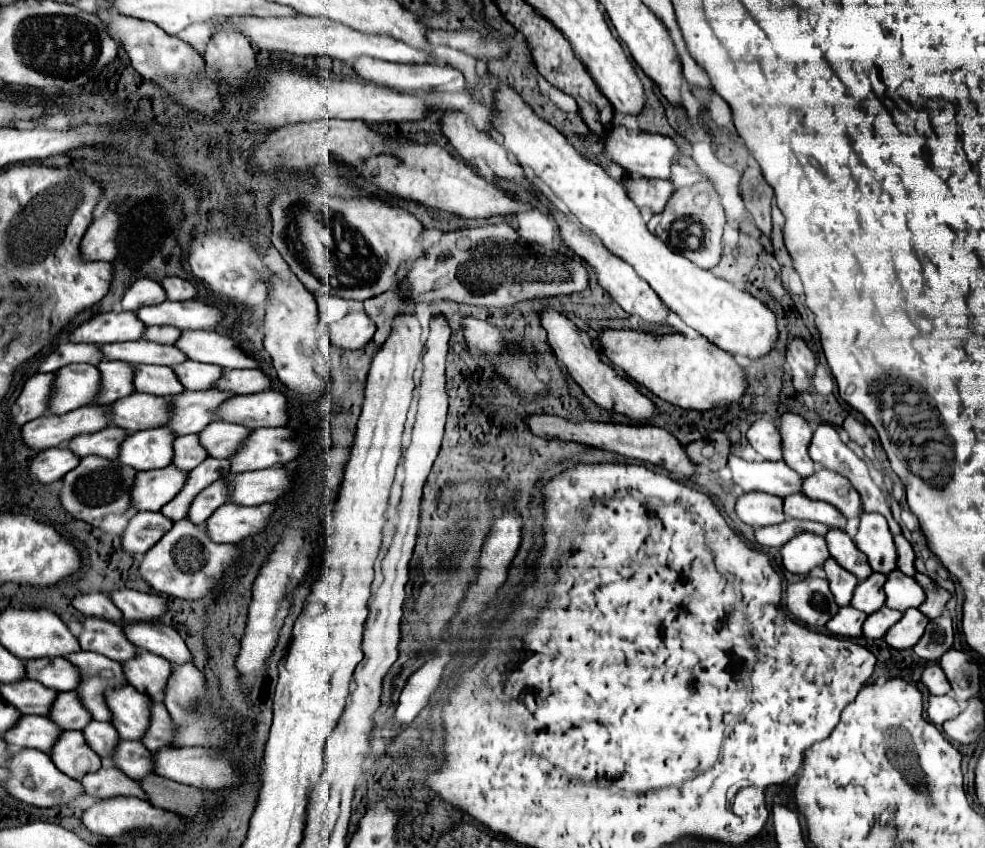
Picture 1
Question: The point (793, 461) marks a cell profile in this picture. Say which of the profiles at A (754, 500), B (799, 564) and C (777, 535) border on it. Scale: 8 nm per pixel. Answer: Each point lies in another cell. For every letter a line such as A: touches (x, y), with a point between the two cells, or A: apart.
A: apart
B: apart
C: apart

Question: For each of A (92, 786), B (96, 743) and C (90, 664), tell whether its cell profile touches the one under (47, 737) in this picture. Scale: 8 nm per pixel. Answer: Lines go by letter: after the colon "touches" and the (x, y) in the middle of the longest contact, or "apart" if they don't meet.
A: apart
B: apart
C: apart

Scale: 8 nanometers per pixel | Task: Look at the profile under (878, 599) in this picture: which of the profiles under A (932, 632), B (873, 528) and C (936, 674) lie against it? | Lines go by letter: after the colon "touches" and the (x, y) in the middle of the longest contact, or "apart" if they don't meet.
A: apart
B: touches (881, 572)
C: apart

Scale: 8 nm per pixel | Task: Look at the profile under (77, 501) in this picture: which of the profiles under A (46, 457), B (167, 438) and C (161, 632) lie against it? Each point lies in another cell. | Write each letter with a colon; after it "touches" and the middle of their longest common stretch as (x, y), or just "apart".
A: touches (72, 469)
B: touches (128, 465)
C: apart

